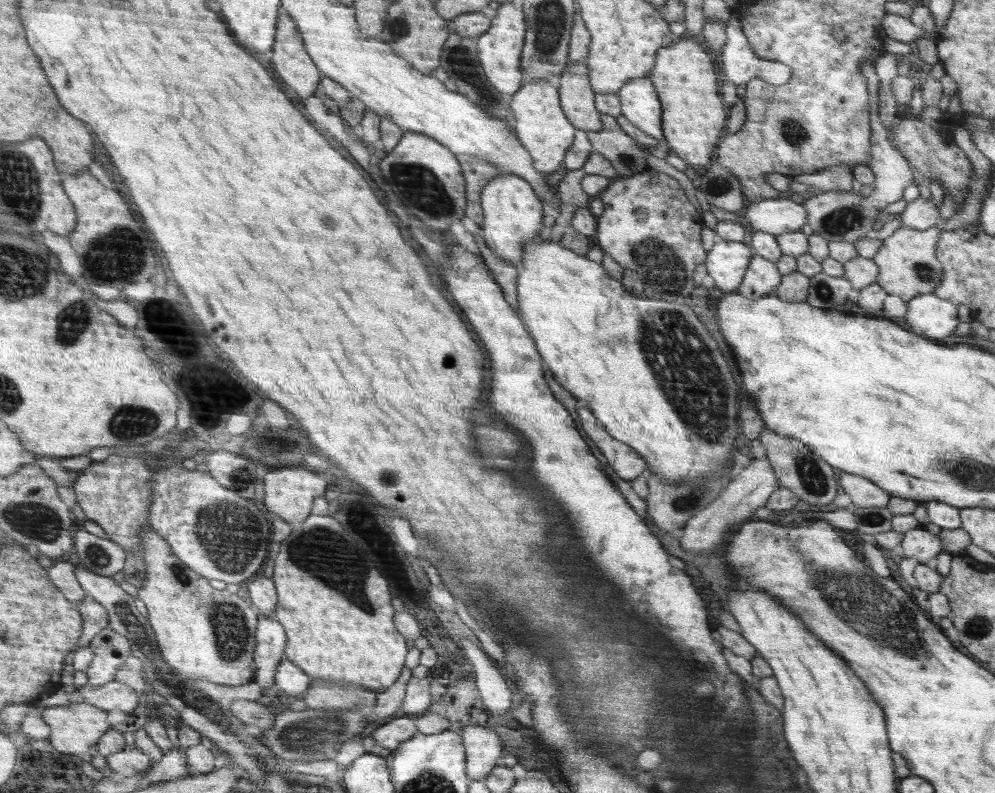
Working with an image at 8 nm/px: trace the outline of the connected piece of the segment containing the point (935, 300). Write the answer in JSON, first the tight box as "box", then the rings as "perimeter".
{"box":[905,293,958,338],"perimeter":[[[934,293],[921,294],[907,302],[905,315],[908,326],[928,338],[946,338],[958,326],[956,306]]]}

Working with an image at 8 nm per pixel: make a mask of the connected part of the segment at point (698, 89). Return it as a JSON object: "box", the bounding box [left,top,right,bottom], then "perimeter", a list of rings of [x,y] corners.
{"box":[647,35,726,166],"perimeter":[[[683,35],[678,42],[662,47],[656,56],[656,64],[647,74],[657,87],[663,110],[662,134],[670,150],[687,164],[702,166],[712,158],[716,140],[724,130],[726,112],[718,94],[718,80],[714,64],[706,50],[694,40]]]}

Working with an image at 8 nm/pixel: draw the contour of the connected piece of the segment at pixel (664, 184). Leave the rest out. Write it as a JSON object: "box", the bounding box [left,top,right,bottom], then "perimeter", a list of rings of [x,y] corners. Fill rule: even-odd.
{"box":[597,169,706,301],"perimeter":[[[648,169],[628,178],[615,178],[604,191],[598,194],[604,203],[602,215],[597,217],[597,242],[600,248],[609,254],[614,262],[623,268],[629,268],[639,275],[640,283],[653,288],[653,296],[659,299],[674,301],[678,296],[688,296],[694,288],[692,274],[698,264],[704,263],[706,252],[700,244],[702,218],[698,210],[686,200],[678,180],[668,174]]]}

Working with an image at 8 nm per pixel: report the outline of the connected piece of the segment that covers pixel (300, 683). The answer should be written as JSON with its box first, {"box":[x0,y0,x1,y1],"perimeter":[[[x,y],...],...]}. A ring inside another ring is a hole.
{"box":[274,658,312,698],"perimeter":[[[286,658],[277,664],[274,680],[282,697],[289,695],[294,698],[302,697],[305,690],[311,685],[312,677],[298,667]]]}

